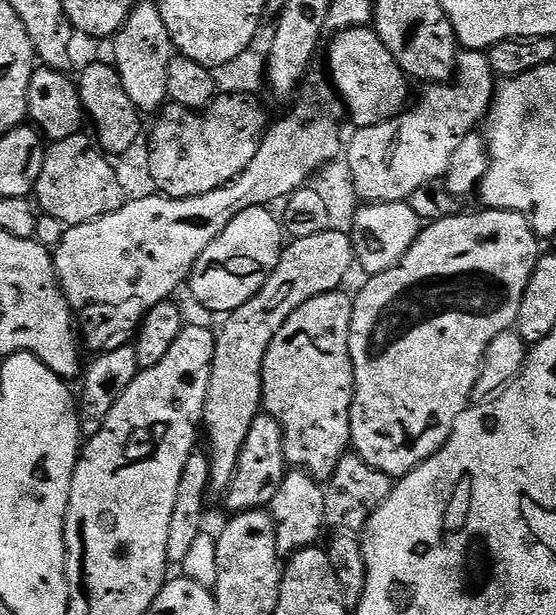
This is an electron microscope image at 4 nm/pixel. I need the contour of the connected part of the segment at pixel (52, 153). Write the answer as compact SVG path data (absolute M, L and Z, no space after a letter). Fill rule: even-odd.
M87 132L70 135L70 139L51 142L44 150L42 175L34 190L34 201L39 212L53 217L65 227L96 221L124 206L126 194L116 169L102 152L99 144Z

